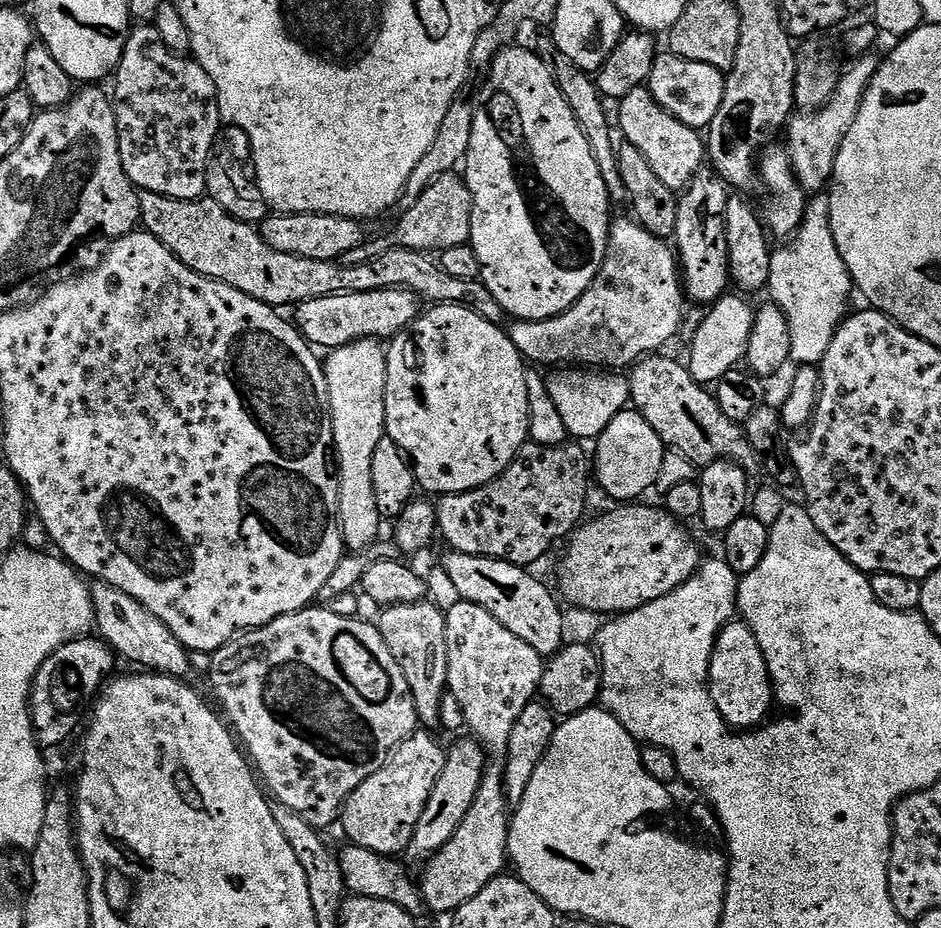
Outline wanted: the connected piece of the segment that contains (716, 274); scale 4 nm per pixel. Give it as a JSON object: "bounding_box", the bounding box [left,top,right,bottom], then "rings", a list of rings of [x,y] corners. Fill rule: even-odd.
{"bounding_box":[672,166,730,306],"rings":[[[705,166],[696,172],[684,195],[679,199],[676,228],[672,237],[683,268],[682,283],[689,299],[694,298],[700,304],[710,306],[725,295],[726,286],[730,284],[728,239],[724,224],[730,194],[727,184],[715,169]]]}

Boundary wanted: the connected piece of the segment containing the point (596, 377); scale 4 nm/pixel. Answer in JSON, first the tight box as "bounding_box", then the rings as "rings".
{"bounding_box":[546,366,631,441],"rings":[[[560,366],[549,372],[552,373],[546,378],[548,398],[558,408],[569,437],[577,441],[595,441],[617,414],[629,407],[631,386],[627,375],[612,370],[589,370],[584,366]]]}

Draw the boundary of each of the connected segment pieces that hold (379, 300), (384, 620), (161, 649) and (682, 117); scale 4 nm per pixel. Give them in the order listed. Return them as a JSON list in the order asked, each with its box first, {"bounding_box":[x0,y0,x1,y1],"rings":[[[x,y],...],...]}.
[{"bounding_box":[294,287,422,350],"rings":[[[401,287],[382,289],[377,292],[342,293],[310,299],[297,306],[294,312],[296,313],[294,322],[305,340],[315,347],[324,348],[323,350],[340,348],[342,345],[352,343],[353,340],[391,338],[408,327],[410,317],[417,317],[422,311],[419,299],[412,298],[408,304],[404,295],[406,295],[405,289]]]},{"bounding_box":[378,602,448,730],"rings":[[[421,602],[419,604],[394,604],[383,609],[378,619],[378,627],[386,646],[394,654],[398,666],[402,666],[402,674],[406,674],[406,682],[410,682],[410,694],[414,698],[417,721],[425,729],[436,730],[441,727],[440,711],[443,698],[448,692],[448,647],[446,646],[446,612],[436,604]]]},{"bounding_box":[91,582,193,678],"rings":[[[96,582],[91,585],[91,589],[92,604],[96,610],[95,631],[119,657],[124,659],[125,656],[130,663],[141,664],[144,667],[141,669],[156,674],[188,678],[192,672],[193,657],[154,613],[146,610],[133,596],[120,588]]]},{"bounding_box":[647,50,725,130],"rings":[[[669,50],[659,53],[648,75],[647,89],[668,113],[678,122],[697,130],[707,129],[714,122],[714,114],[718,114],[718,106],[722,106],[724,97],[725,73],[706,62],[688,61],[675,56]]]}]

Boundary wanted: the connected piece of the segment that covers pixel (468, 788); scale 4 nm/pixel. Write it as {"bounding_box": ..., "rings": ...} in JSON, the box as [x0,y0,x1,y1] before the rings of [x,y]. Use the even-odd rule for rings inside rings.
{"bounding_box":[406,738,488,862],"rings":[[[456,738],[456,740],[450,747],[447,749],[446,755],[444,757],[444,765],[442,766],[442,774],[436,779],[436,785],[434,786],[434,790],[430,794],[430,798],[426,802],[426,810],[422,810],[422,818],[418,818],[418,826],[414,830],[414,834],[412,835],[412,841],[407,846],[406,856],[409,856],[412,860],[420,860],[419,862],[427,861],[435,852],[438,850],[442,850],[442,846],[446,846],[446,842],[450,842],[454,838],[454,834],[458,830],[458,826],[462,826],[462,822],[468,816],[468,811],[470,810],[470,806],[474,806],[474,798],[475,795],[478,794],[478,788],[482,786],[483,774],[485,772],[485,768],[488,765],[488,753],[484,751],[484,745],[480,743],[479,740],[475,738],[467,738],[468,740],[458,740],[462,738]]]}

